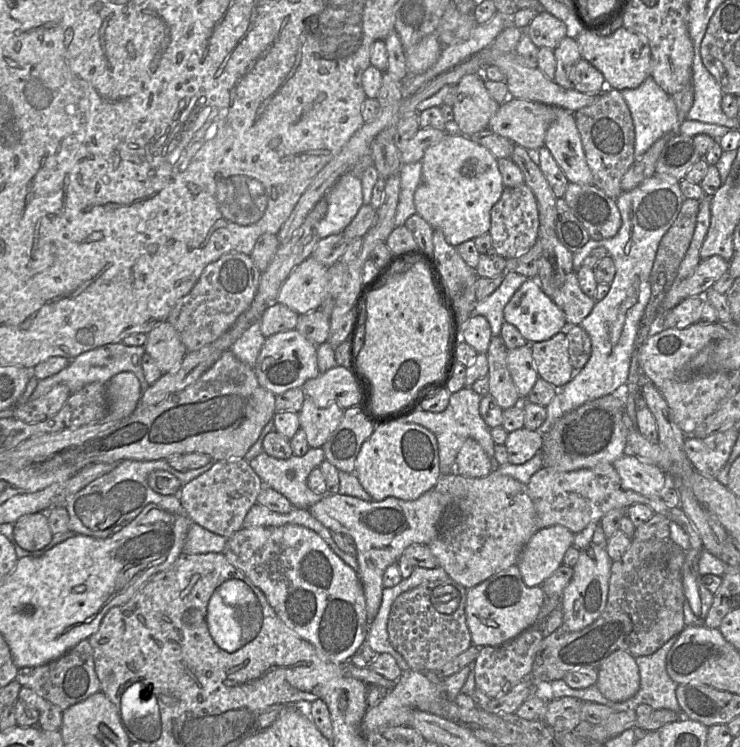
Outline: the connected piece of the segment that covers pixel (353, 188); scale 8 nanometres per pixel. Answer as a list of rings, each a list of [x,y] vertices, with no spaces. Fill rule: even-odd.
[[[347,171],[323,199],[327,202],[327,212],[317,226],[320,239],[342,232],[358,213],[363,205],[360,176]]]

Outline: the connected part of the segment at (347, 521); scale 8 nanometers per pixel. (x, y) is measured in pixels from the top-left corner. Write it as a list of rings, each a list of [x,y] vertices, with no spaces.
[[[433,488],[413,501],[388,497],[382,501],[366,502],[348,495],[327,495],[308,510],[330,532],[353,538],[356,545],[358,575],[363,585],[367,618],[370,622],[376,617],[381,605],[384,589],[382,578],[386,568],[398,563],[409,545],[429,545],[438,535],[439,528],[453,505],[450,495]]]

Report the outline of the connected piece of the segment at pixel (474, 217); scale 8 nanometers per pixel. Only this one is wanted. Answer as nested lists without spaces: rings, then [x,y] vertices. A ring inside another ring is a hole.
[[[446,133],[439,142],[433,144],[425,151],[421,160],[421,179],[414,193],[416,213],[433,230],[441,230],[445,240],[455,248],[467,240],[474,240],[489,233],[491,209],[498,202],[504,190],[497,160],[487,148],[461,133]]]

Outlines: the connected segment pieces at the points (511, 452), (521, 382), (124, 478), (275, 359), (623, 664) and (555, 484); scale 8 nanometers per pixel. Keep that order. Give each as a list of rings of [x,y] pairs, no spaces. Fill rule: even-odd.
[[[516,429],[507,434],[505,447],[510,464],[523,464],[541,450],[543,435],[537,430]]]
[[[531,343],[507,350],[507,366],[521,399],[526,399],[538,373],[532,357]]]
[[[123,460],[110,472],[91,481],[73,494],[64,506],[69,515],[69,530],[75,534],[107,538],[131,522],[150,503],[172,513],[183,513],[179,494],[162,495],[152,490],[148,484],[148,476],[152,471],[166,471],[160,466],[165,467],[165,461]]]
[[[296,329],[266,337],[254,366],[258,382],[275,395],[292,388],[302,387],[307,380],[320,374],[316,348],[317,345],[308,341]]]
[[[624,650],[614,651],[599,666],[595,685],[605,698],[614,702],[634,696],[640,687],[635,657]]]
[[[603,463],[592,468],[574,471],[559,471],[552,467],[542,467],[531,476],[527,488],[536,512],[538,530],[553,525],[562,525],[576,534],[590,522],[600,521],[610,510],[628,508],[638,503],[649,506],[654,513],[661,514],[681,526],[689,537],[692,549],[704,549],[697,530],[680,507],[666,505],[660,496],[644,496],[625,489],[611,463]]]

